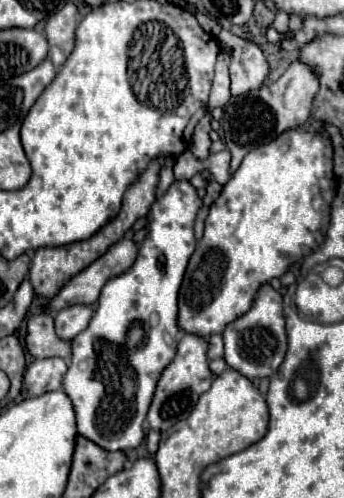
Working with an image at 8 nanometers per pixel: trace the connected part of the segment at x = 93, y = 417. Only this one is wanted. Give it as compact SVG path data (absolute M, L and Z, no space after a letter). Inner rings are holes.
M173 181L169 191L151 205L151 211L147 215L149 235L141 243L135 265L127 273L107 281L99 297L99 307L89 321L89 327L73 339L73 363L65 375L65 391L75 407L79 435L91 439L105 451L135 449L145 439L143 421L153 399L155 383L159 381L163 367L167 367L167 363L175 359L179 335L179 323L175 323L175 315L179 313L177 297L187 261L195 251L193 221L199 207L201 199L197 197L197 191L189 185L189 181Z

